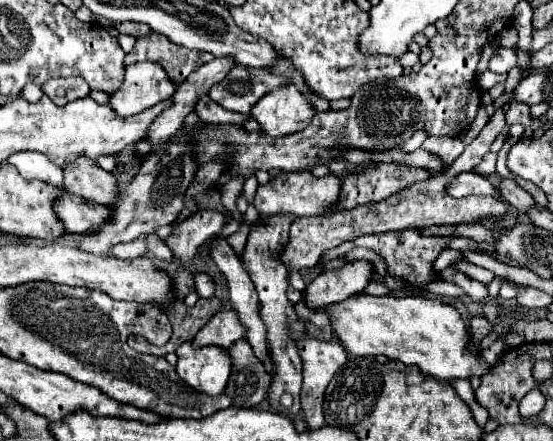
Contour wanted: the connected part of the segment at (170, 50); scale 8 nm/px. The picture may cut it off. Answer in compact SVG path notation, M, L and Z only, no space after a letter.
M150 31L148 35L136 39L136 45L130 53L126 53L124 63L132 65L136 61L154 61L162 65L162 69L166 71L172 83L180 85L198 65L208 63L212 59L214 57L210 53L202 53L196 49L176 45L164 35Z

